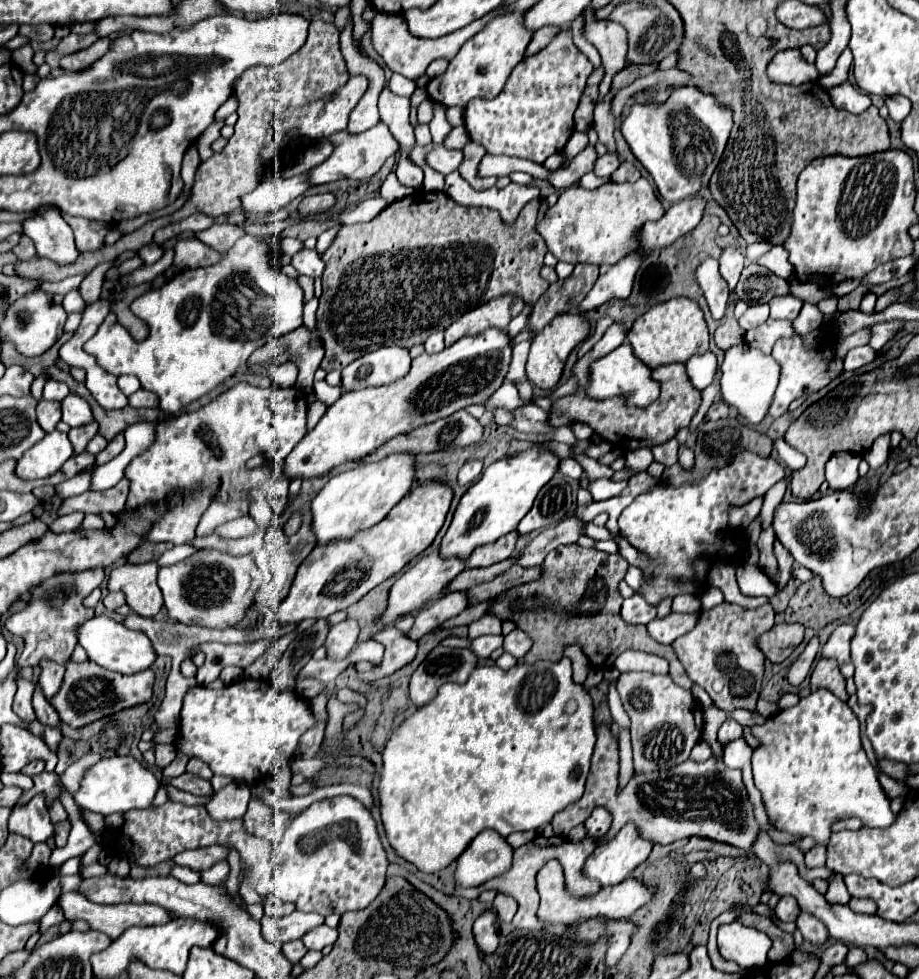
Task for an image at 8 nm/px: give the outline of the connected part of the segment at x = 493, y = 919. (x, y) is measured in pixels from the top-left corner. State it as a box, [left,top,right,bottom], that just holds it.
[473,910,499,954]

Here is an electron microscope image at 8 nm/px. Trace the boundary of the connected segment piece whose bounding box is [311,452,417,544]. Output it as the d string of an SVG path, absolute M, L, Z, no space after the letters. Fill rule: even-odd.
M397 452L379 462L359 464L343 474L333 476L313 500L313 532L319 544L333 538L351 538L355 532L381 522L389 510L411 490L415 478L417 454Z

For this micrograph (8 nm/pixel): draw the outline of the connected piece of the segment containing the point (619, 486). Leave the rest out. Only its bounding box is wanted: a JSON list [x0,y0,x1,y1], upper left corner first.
[587,476,627,500]

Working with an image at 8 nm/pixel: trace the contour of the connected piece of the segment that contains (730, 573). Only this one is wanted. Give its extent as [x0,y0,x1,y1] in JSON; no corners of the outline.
[707,562,769,606]

